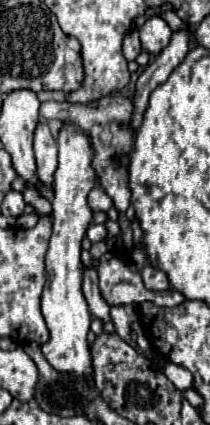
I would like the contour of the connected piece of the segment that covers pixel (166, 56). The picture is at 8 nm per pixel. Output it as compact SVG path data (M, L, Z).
M175 31L171 37L171 43L139 75L139 79L135 83L135 95L133 95L135 119L131 119L131 127L135 127L135 131L139 129L139 125L143 121L143 113L149 105L151 91L157 85L167 81L171 71L185 59L187 51L189 51L189 33L187 31Z

